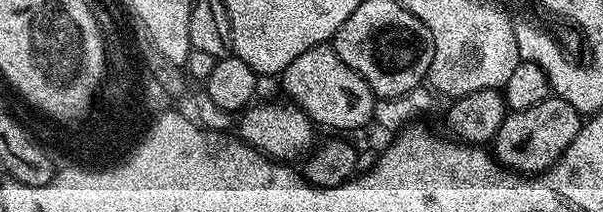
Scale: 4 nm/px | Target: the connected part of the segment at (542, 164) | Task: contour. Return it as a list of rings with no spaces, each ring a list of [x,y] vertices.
[[[554,96],[541,100],[533,108],[512,110],[495,133],[493,157],[500,166],[517,174],[534,176],[543,174],[562,156],[565,148],[577,140],[577,132],[583,127],[584,119],[573,106]]]

